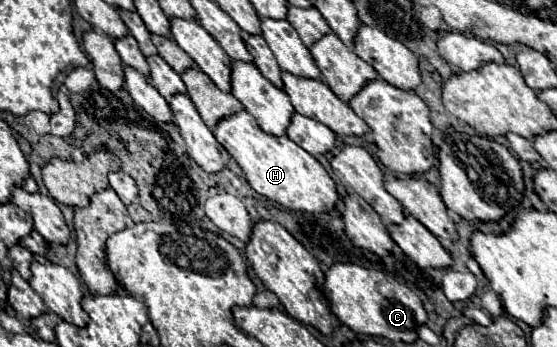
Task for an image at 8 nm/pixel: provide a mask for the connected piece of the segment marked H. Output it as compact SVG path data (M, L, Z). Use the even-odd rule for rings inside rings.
M240 111L232 117L222 119L214 129L214 137L218 137L218 143L242 167L250 187L256 193L268 197L270 201L276 201L290 211L328 213L336 207L338 191L328 171L286 135L274 137L270 133L264 133L250 113Z

